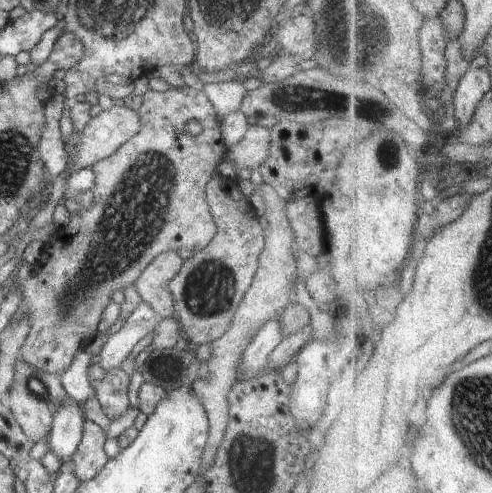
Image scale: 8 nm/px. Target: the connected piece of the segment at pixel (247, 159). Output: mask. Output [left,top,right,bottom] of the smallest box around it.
[223,125,270,169]

